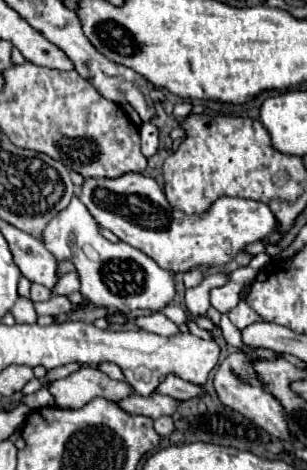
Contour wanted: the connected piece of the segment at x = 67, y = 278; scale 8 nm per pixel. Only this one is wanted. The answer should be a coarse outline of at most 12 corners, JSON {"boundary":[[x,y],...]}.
{"boundary":[[77,272],[65,274],[51,294],[69,296],[79,290]]}

